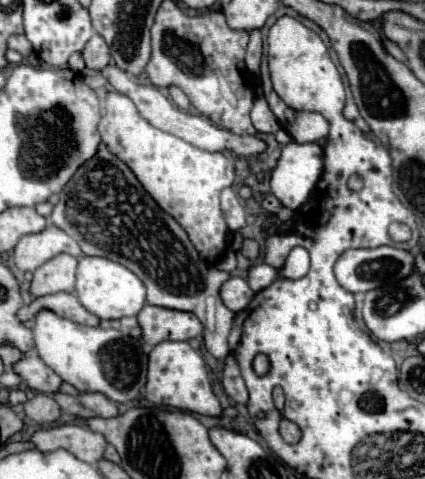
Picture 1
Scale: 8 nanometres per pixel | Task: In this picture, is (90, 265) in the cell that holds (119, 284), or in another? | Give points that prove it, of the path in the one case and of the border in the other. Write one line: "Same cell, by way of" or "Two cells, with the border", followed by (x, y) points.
Same cell, by way of (104, 274)

